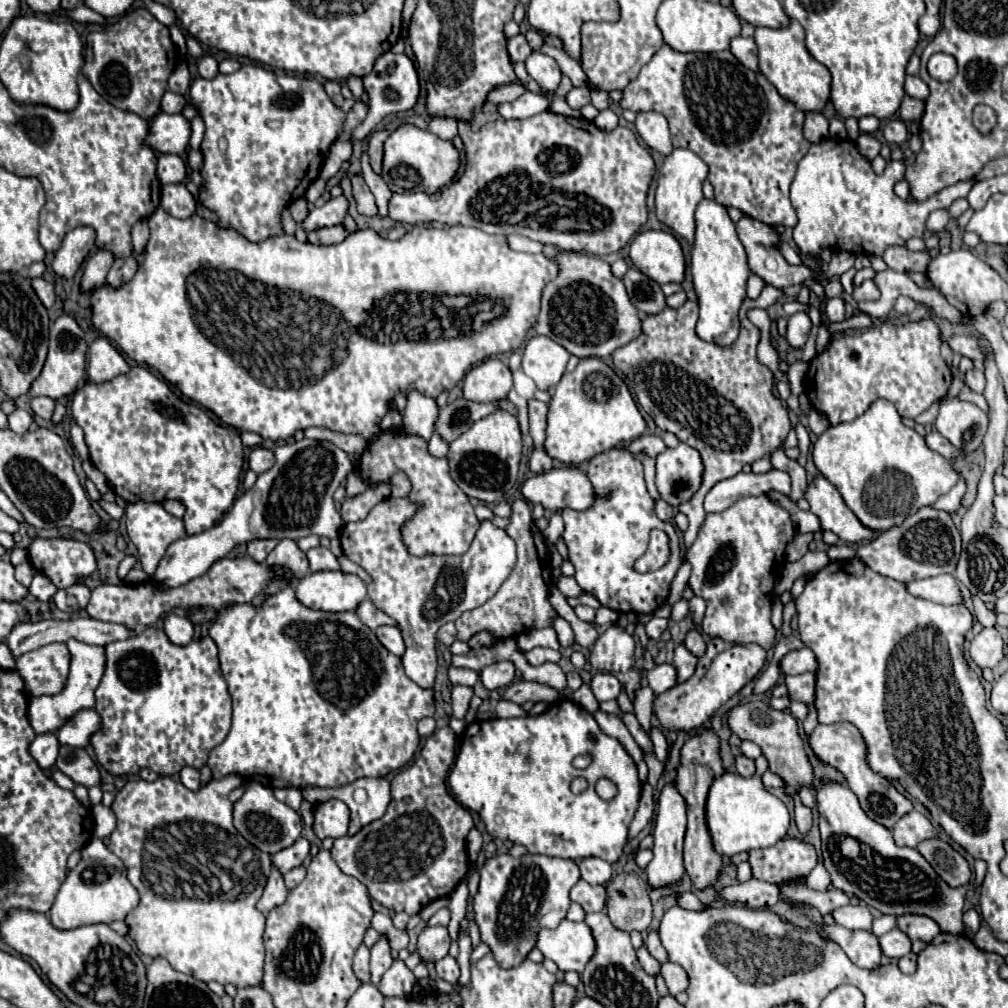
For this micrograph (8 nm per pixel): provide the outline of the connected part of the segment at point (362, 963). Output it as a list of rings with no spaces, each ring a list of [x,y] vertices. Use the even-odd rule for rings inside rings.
[[[364,943],[358,947],[356,957],[354,957],[354,973],[360,981],[364,983],[370,981],[370,951]]]

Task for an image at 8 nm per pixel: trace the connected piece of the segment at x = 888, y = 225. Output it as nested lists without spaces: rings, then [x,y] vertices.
[[[826,139],[814,143],[798,163],[790,199],[798,213],[794,241],[802,253],[816,255],[822,247],[832,251],[852,251],[854,255],[884,255],[892,245],[904,245],[910,237],[924,237],[926,217],[936,209],[946,209],[952,201],[966,197],[974,181],[956,183],[924,203],[902,201],[894,193],[894,183],[904,177],[904,161],[888,161],[882,175],[874,175],[870,161],[862,157],[852,141]]]

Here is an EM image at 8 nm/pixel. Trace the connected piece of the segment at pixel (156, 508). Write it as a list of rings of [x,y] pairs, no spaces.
[[[130,503],[126,507],[126,531],[138,549],[138,559],[146,575],[152,575],[152,569],[158,567],[166,547],[186,535],[183,520],[166,513],[160,503]]]

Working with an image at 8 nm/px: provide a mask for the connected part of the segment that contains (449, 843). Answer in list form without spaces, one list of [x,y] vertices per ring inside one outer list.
[[[450,727],[436,729],[426,739],[420,757],[392,779],[392,803],[384,817],[356,835],[334,839],[332,859],[346,875],[364,883],[370,897],[386,909],[416,915],[430,901],[450,895],[468,873],[466,835],[474,827],[472,817],[444,785],[454,759],[454,731]]]

